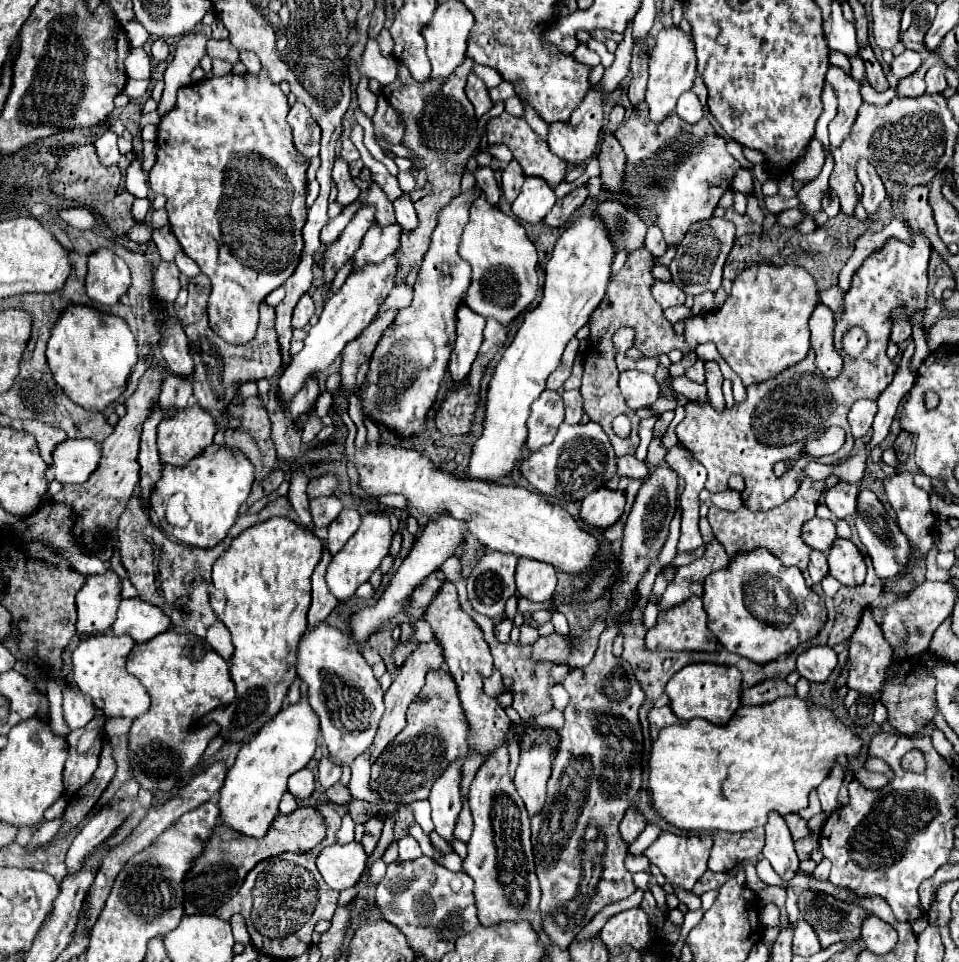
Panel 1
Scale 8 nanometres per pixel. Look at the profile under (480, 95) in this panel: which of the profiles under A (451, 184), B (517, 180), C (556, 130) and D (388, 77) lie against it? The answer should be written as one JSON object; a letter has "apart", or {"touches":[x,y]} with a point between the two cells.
{"A":{"touches":[469,99]},"B":"apart","C":"apart","D":"apart"}

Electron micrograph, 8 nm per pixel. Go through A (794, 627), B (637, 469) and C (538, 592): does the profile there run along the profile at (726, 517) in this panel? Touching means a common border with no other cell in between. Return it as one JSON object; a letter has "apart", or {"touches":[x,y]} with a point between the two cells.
{"A":{"touches":[761,548]},"B":"apart","C":"apart"}

